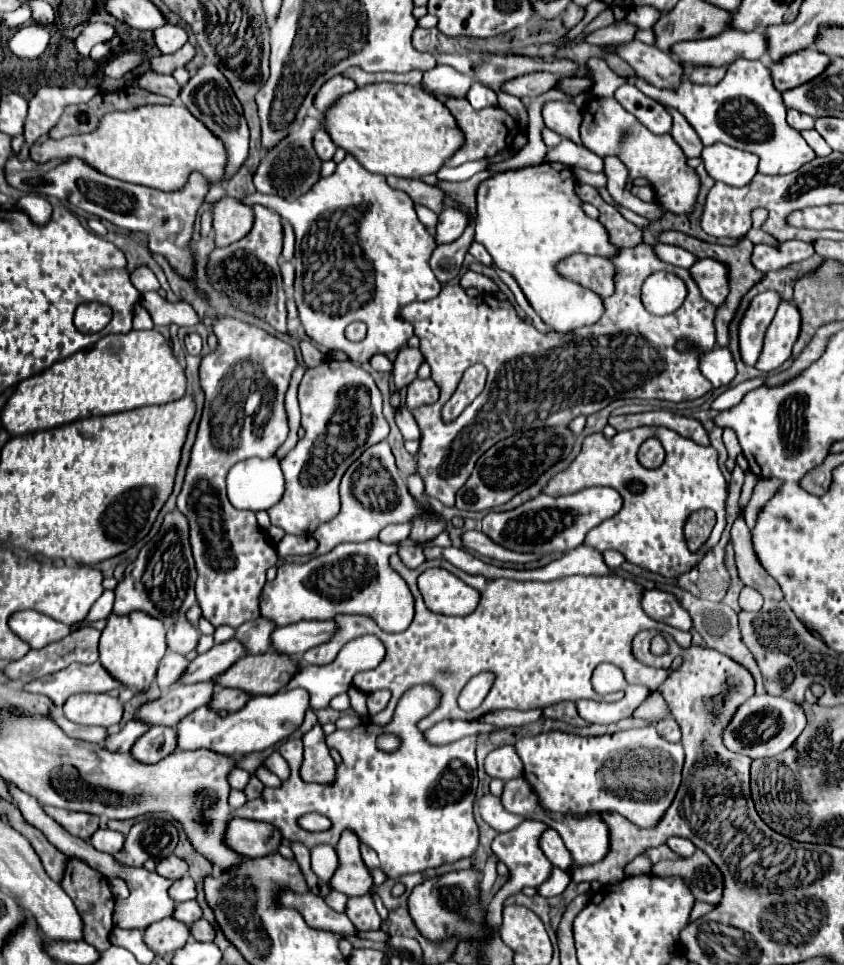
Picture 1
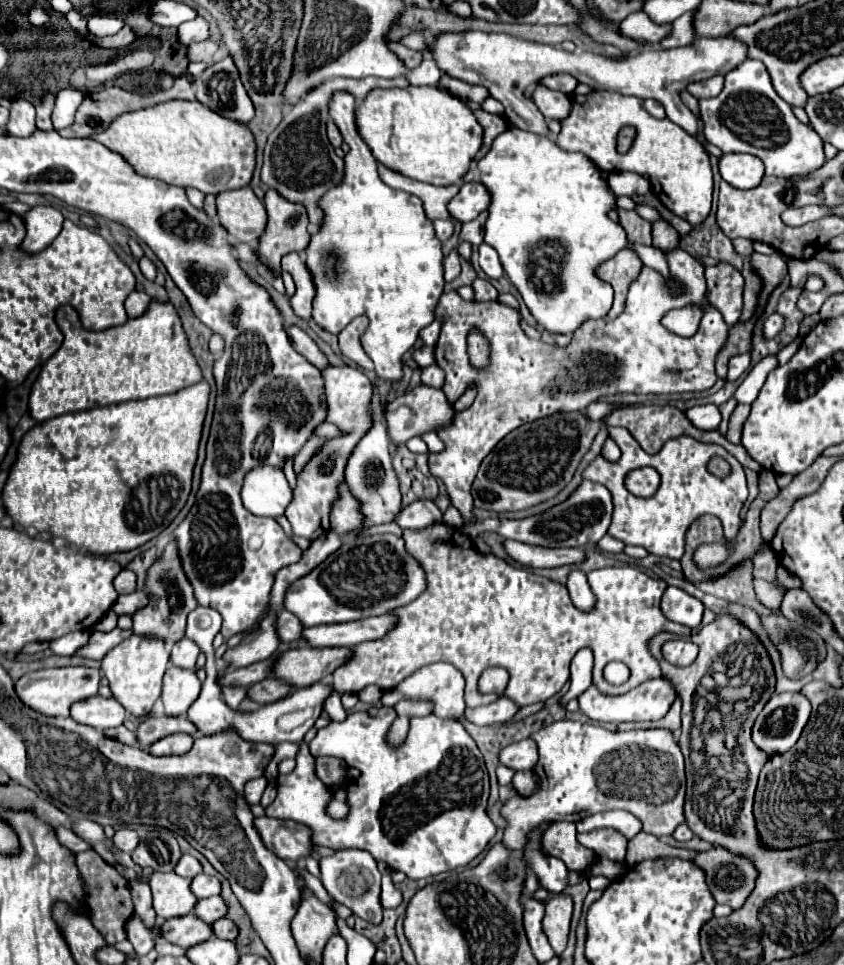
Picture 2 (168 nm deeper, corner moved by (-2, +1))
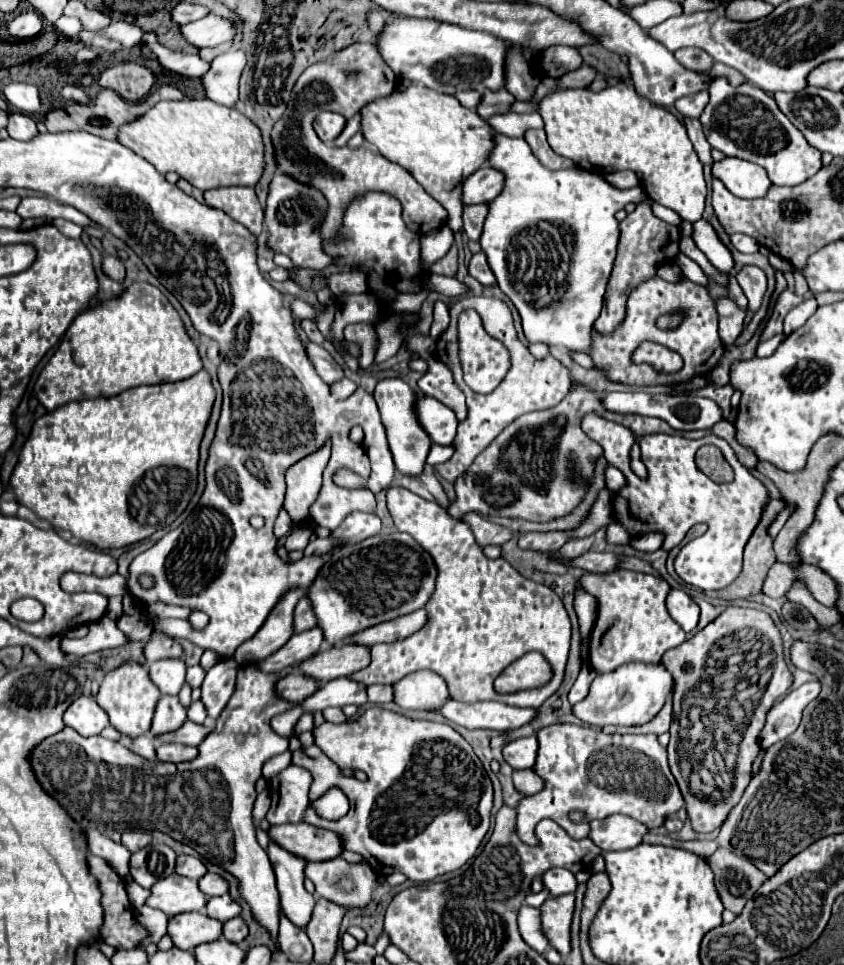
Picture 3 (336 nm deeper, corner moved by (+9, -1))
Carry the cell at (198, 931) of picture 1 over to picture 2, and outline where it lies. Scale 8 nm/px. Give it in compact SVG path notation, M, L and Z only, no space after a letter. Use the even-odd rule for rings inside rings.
M228 917L218 919L212 927L214 927L214 935L220 937L220 939L236 939L236 937L238 937L238 927L236 927L236 923L234 923L232 919L228 919Z

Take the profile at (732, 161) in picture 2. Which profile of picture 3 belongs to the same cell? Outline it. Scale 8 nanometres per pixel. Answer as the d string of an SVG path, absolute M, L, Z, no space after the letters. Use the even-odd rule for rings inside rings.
M725 157L723 161L713 163L713 177L723 181L733 195L743 199L763 197L771 185L767 173L759 165L739 157Z

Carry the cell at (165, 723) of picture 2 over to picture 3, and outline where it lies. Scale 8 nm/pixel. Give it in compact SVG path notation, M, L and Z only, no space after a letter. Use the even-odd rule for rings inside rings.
M185 721L177 731L159 735L159 743L183 743L183 745L199 745L203 741L203 735L211 731L213 725L195 725L191 721Z

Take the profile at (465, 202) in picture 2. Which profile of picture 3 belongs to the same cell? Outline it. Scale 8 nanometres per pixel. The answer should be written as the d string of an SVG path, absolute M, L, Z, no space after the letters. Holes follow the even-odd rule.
M481 167L463 181L463 205L489 203L503 189L503 175L491 167Z

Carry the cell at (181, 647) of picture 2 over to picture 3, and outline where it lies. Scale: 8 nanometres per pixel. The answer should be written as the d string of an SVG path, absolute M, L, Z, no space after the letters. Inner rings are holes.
M161 659L149 665L149 675L163 695L177 695L185 681L183 659Z

